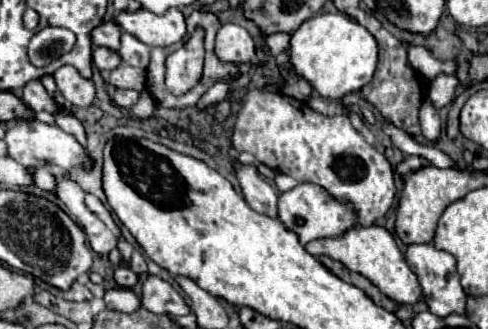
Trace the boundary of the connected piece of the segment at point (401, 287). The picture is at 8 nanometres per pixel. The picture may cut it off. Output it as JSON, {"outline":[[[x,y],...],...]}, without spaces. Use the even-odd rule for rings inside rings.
{"outline":[[[383,226],[351,228],[341,238],[321,238],[305,244],[305,250],[313,256],[331,256],[333,260],[343,262],[349,270],[369,278],[379,290],[399,304],[417,304],[423,298],[423,288],[419,286],[417,274],[407,266],[403,252],[399,250],[393,234]]]}

